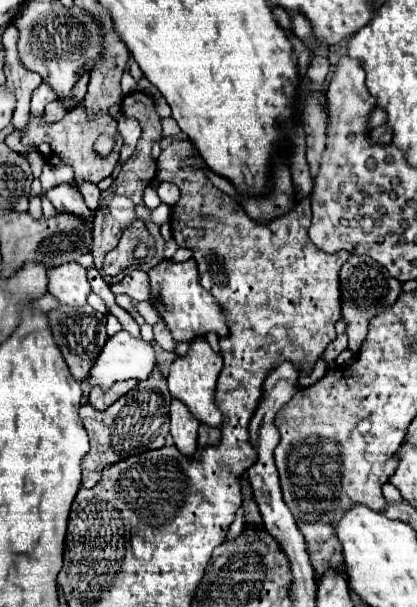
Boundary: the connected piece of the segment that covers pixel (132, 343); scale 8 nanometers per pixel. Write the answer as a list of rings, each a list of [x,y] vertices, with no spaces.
[[[125,330],[117,332],[103,346],[97,362],[93,364],[87,382],[91,386],[109,388],[111,382],[119,380],[147,380],[157,368],[157,352],[153,342],[135,338]]]

